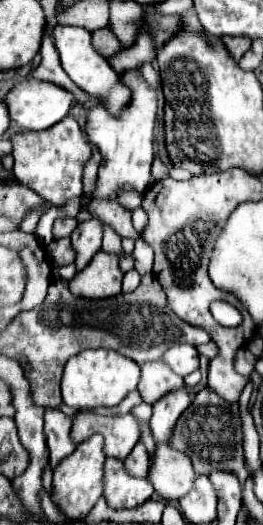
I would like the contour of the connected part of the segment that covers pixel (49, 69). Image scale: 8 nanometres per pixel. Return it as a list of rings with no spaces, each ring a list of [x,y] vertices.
[[[48,33],[42,35],[42,45],[40,45],[40,55],[42,55],[42,63],[30,73],[30,77],[34,79],[42,79],[42,81],[50,81],[56,85],[66,87],[68,91],[74,93],[76,101],[84,101],[86,109],[94,107],[94,103],[98,103],[98,99],[90,99],[84,95],[84,91],[80,87],[74,87],[74,83],[70,83],[68,75],[62,71],[60,67],[60,59],[58,59],[58,51],[54,47],[54,41],[50,39]]]

